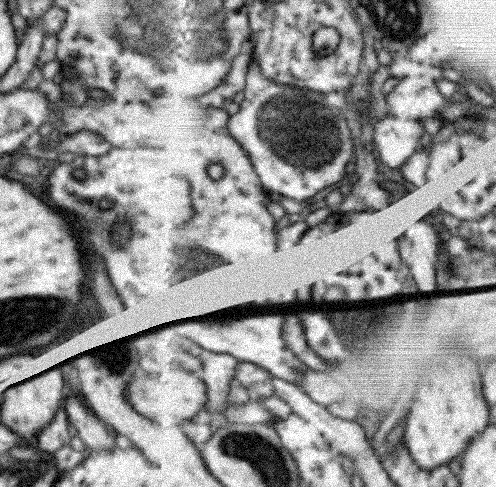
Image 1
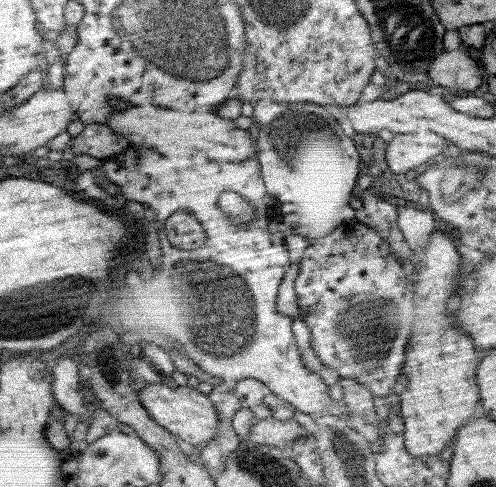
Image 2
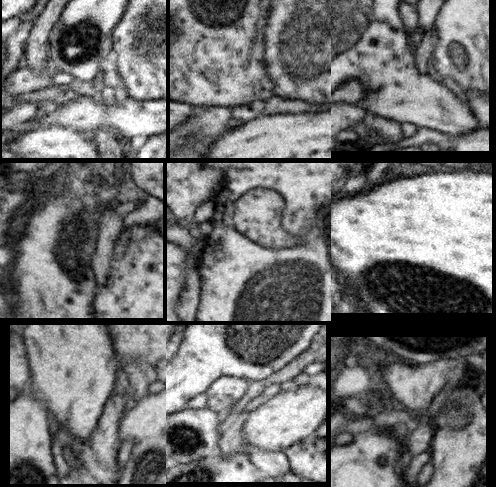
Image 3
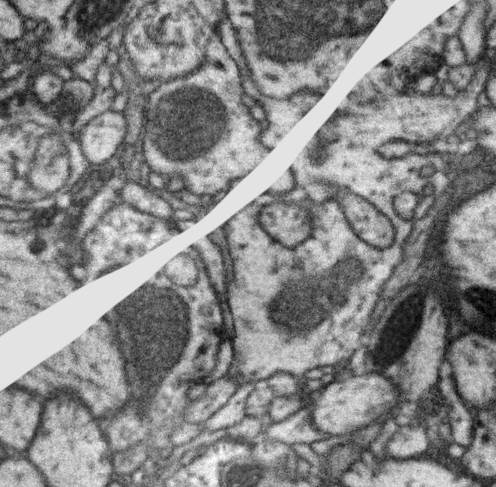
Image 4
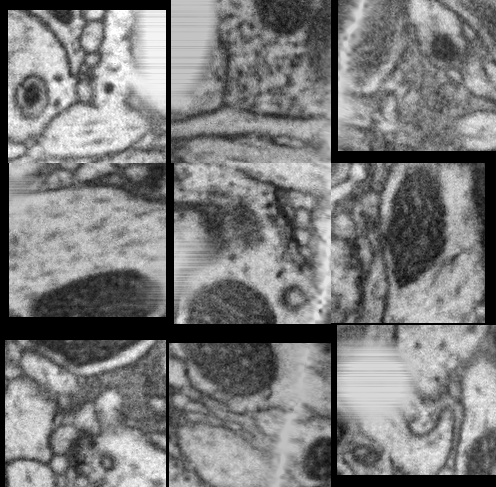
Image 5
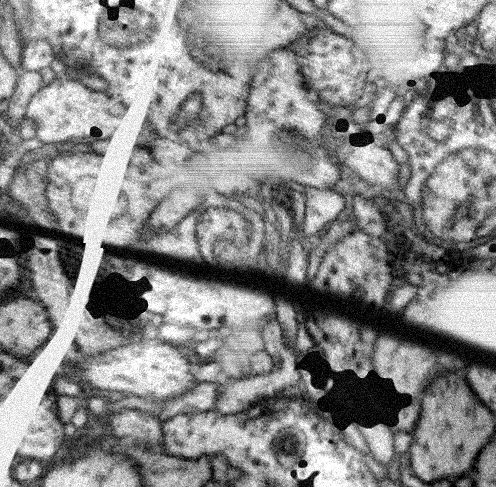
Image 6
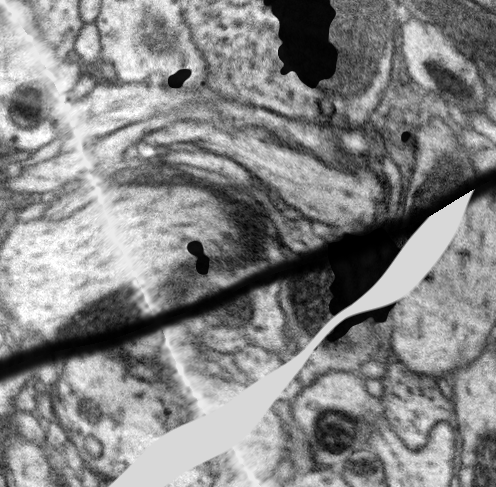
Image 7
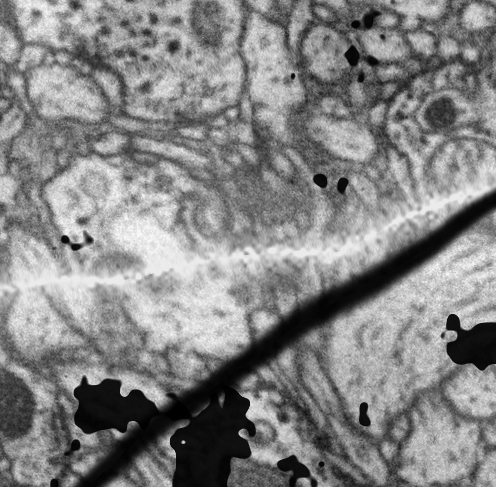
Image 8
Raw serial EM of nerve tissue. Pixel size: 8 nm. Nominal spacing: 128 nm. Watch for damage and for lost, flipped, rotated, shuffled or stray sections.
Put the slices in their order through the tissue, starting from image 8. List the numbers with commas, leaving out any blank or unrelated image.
8, 6, 4, 1, 2, 3, 5, 7

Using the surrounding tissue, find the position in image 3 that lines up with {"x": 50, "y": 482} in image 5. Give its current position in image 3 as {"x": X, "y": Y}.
{"x": 437, "y": 473}

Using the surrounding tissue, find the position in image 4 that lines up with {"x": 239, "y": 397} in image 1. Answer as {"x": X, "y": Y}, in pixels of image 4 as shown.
{"x": 265, "y": 422}

